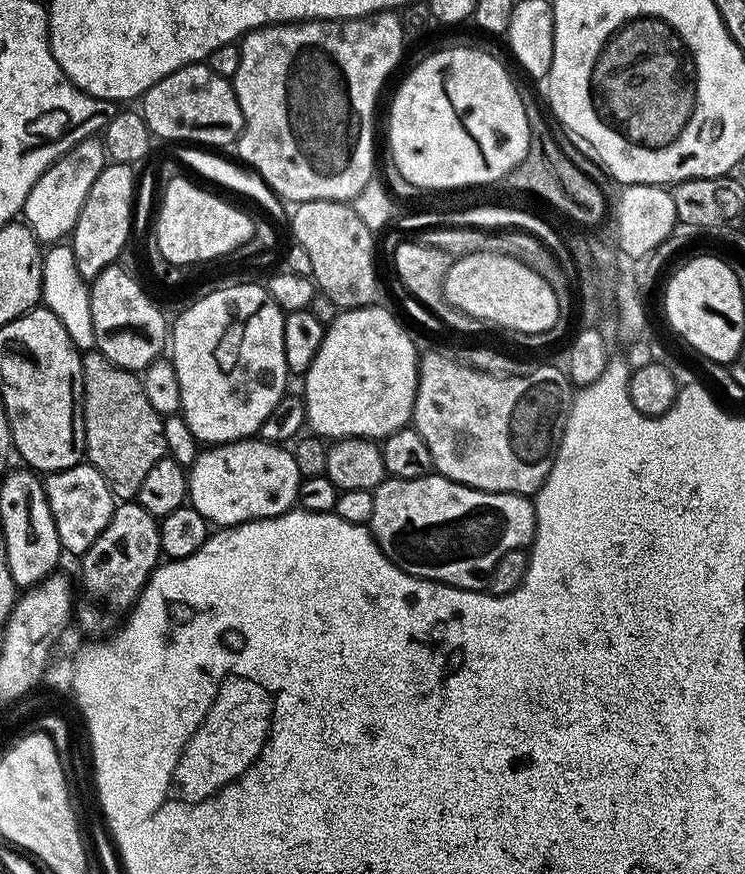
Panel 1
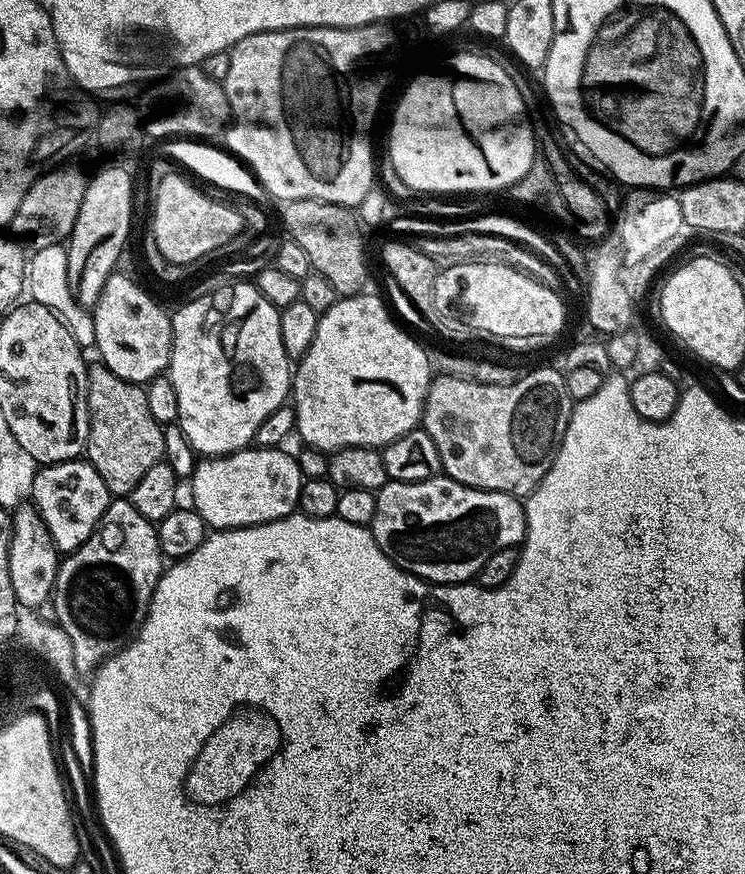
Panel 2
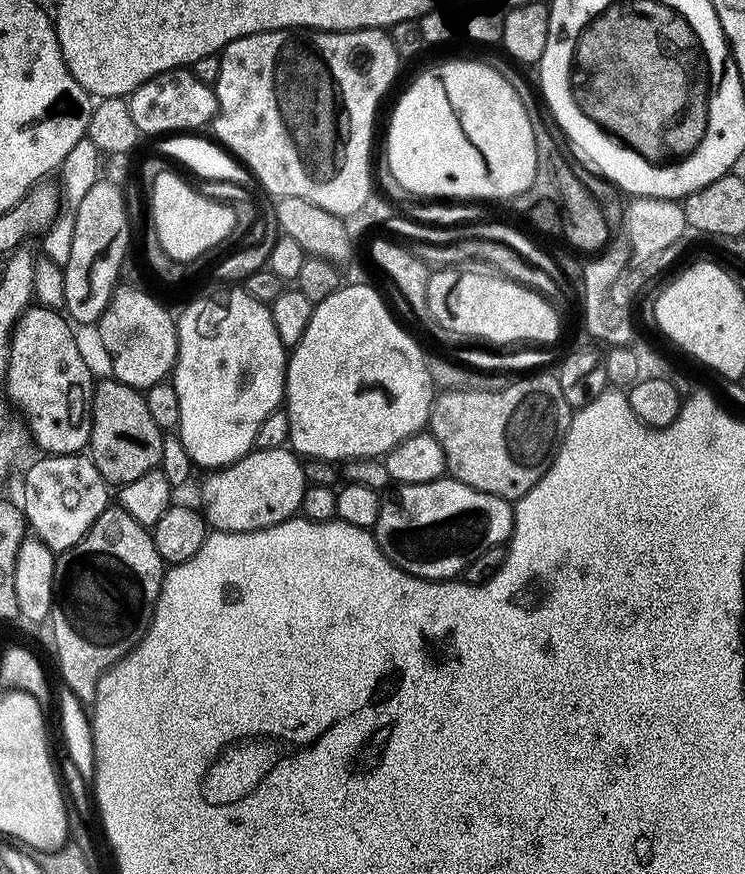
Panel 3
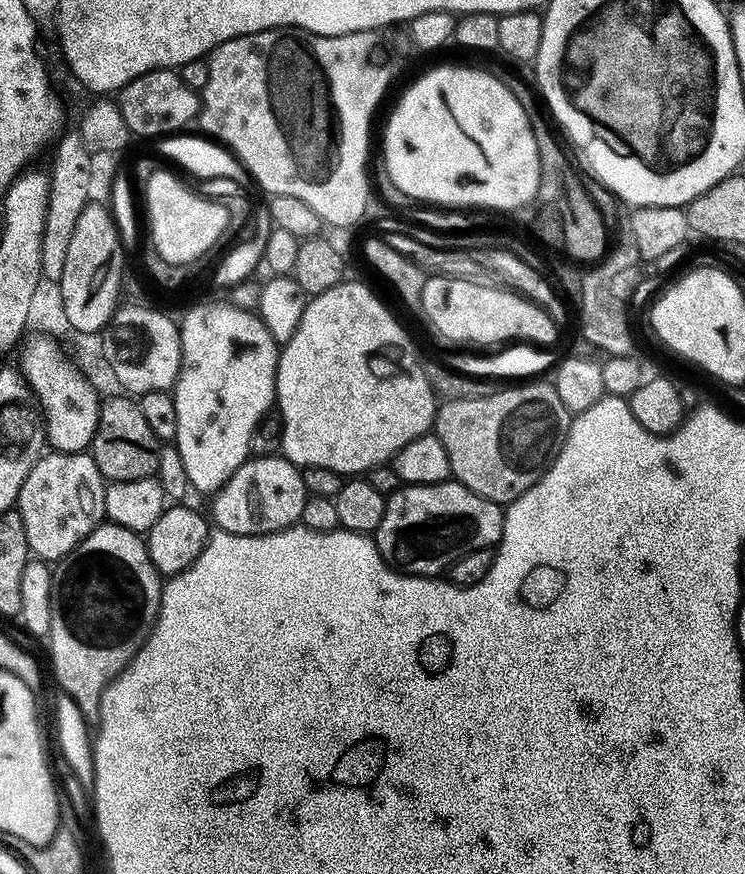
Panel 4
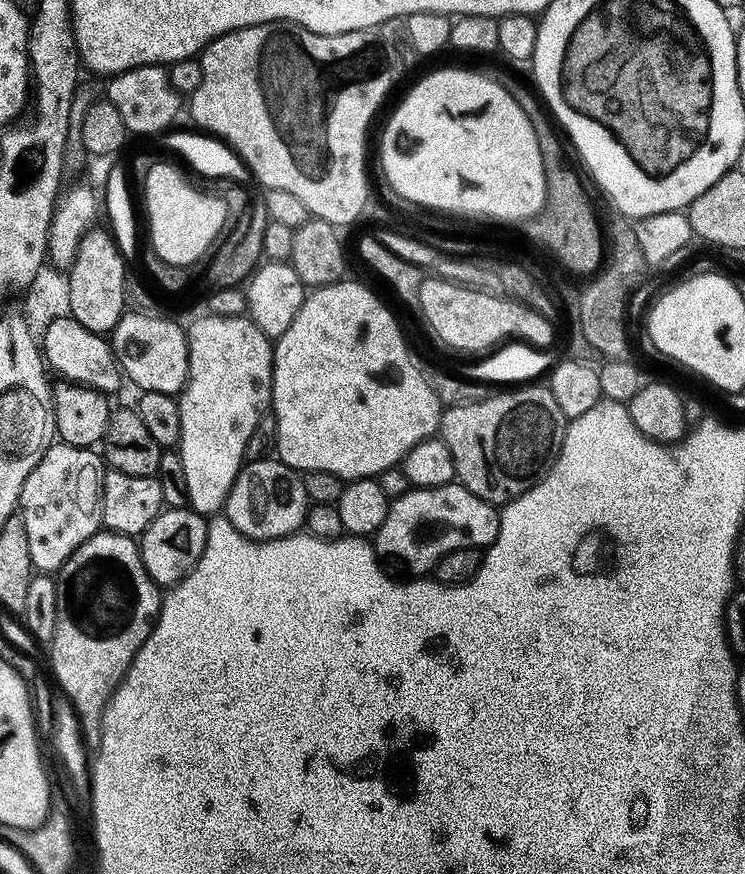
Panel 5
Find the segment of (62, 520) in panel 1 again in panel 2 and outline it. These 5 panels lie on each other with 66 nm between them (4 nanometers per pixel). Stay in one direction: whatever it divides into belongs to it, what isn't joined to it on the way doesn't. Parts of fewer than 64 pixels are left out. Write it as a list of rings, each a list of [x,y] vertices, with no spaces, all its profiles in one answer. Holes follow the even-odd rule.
[[[84,458],[43,465],[33,480],[30,497],[60,554],[78,550],[94,534],[109,499],[106,482],[102,482],[98,470]]]

